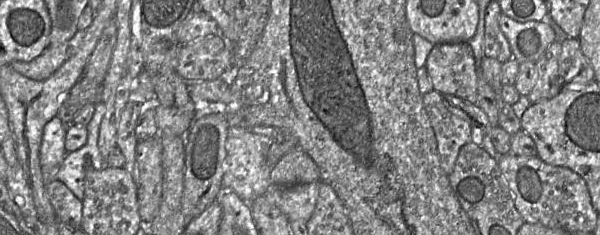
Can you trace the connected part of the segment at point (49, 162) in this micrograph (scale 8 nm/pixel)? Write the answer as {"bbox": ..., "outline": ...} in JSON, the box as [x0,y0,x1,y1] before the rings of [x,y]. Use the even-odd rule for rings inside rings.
{"bbox":[39,116,67,184],"outline":[[[58,116],[53,117],[44,126],[39,160],[46,184],[56,179],[58,170],[67,154],[65,148],[66,128]]]}

